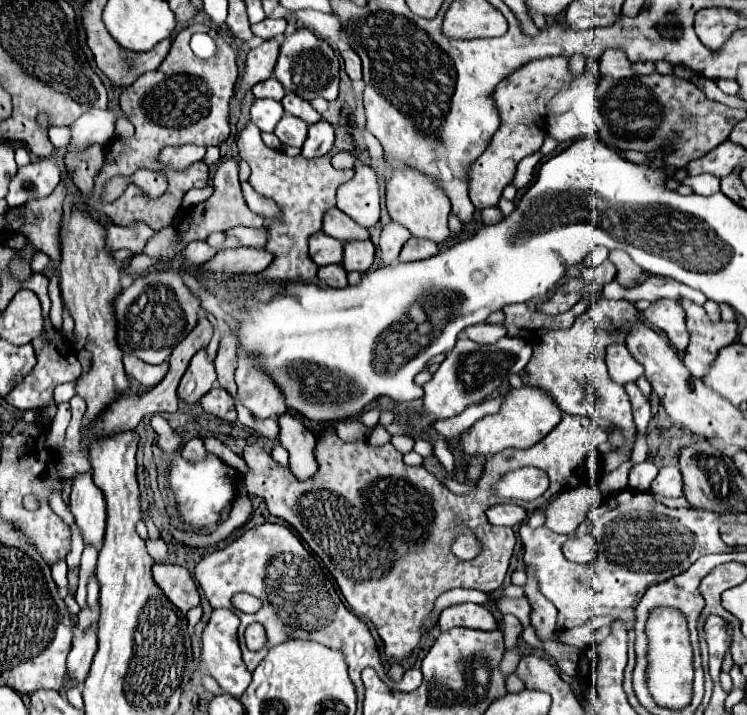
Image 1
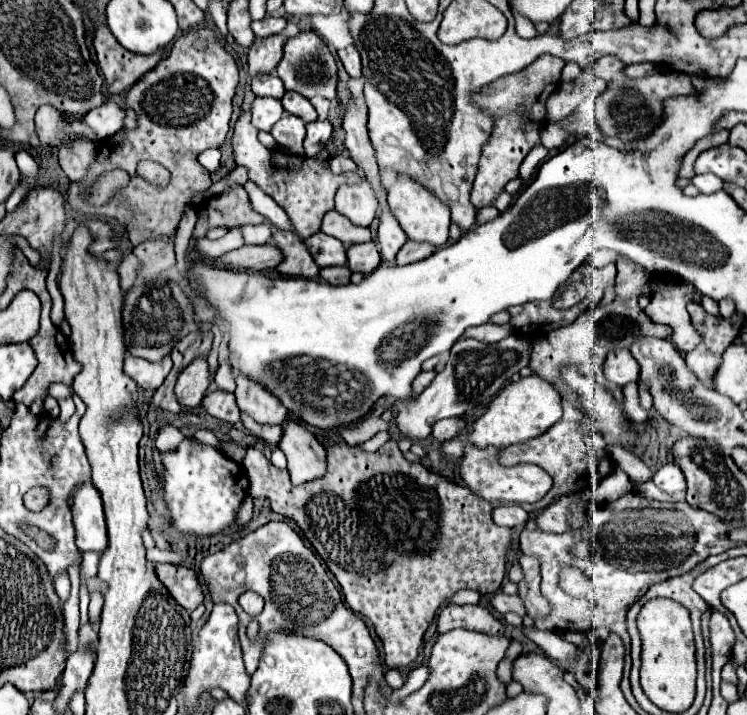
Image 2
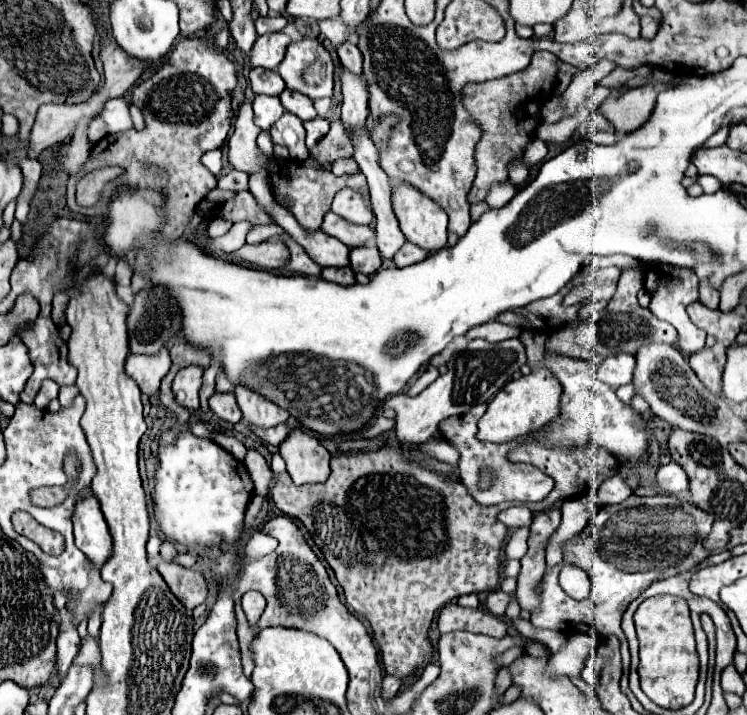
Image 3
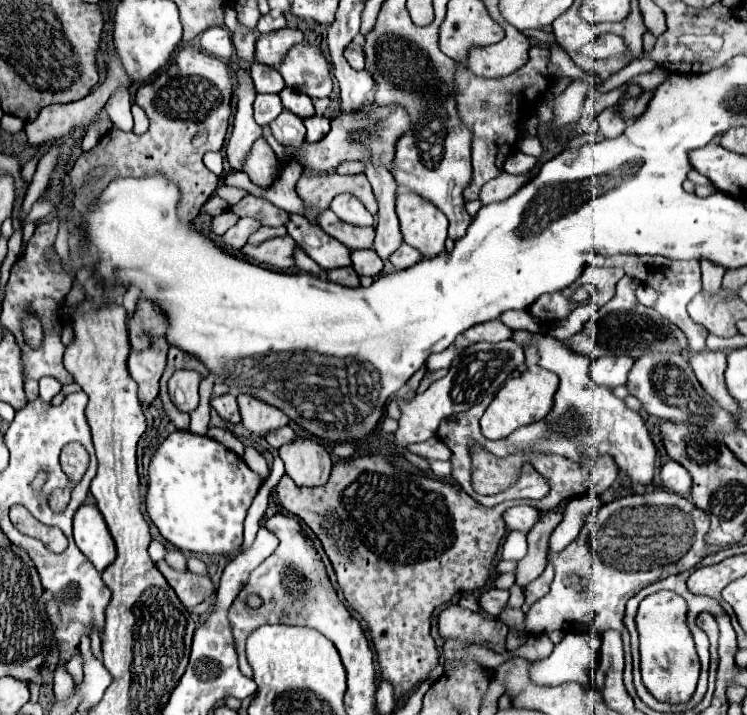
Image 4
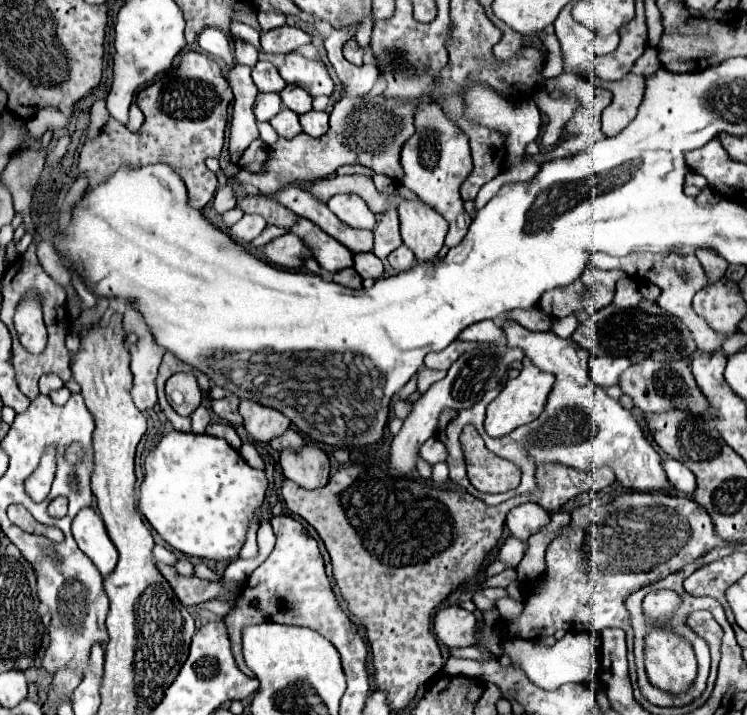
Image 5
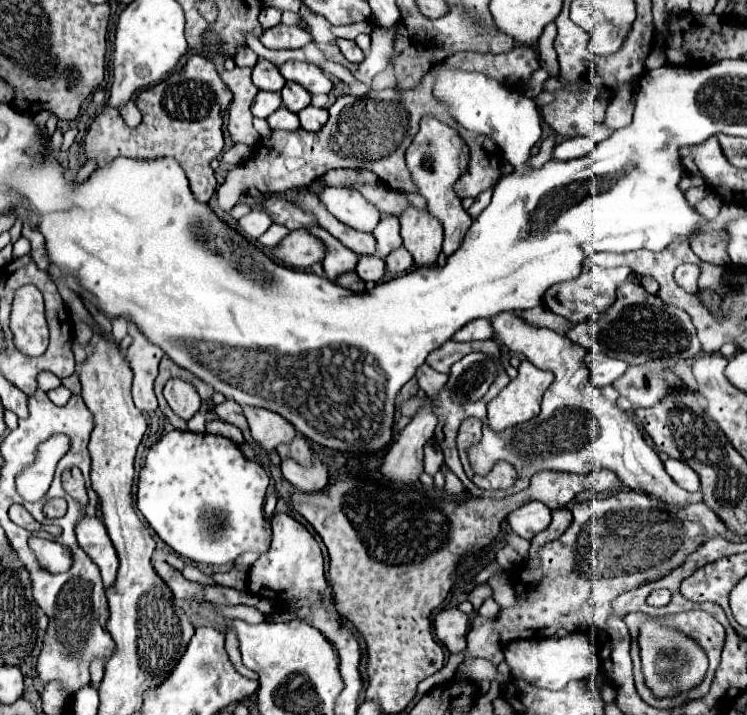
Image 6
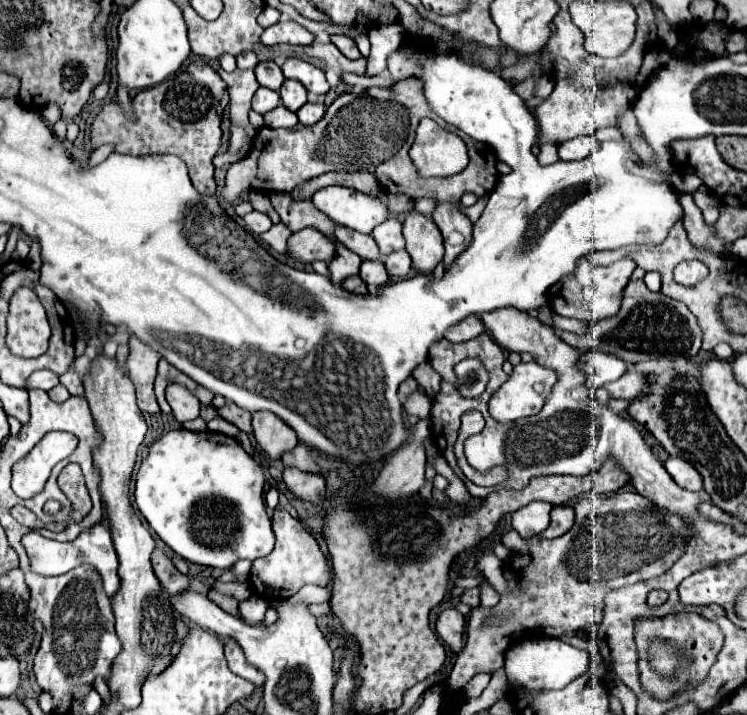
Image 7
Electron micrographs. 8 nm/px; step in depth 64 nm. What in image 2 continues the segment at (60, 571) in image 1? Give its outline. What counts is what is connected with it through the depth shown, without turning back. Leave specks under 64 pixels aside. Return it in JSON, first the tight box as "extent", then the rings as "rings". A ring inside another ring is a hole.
{"extent":[54,572,71,603],"rings":[[[62,572],[54,578],[54,588],[61,602],[64,603],[68,599],[71,589],[67,572]]]}

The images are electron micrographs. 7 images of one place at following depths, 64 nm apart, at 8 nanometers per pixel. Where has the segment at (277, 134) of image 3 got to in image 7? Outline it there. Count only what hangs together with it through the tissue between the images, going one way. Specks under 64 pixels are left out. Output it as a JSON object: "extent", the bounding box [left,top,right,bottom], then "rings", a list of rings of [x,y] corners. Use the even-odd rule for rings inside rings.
{"extent":[264,106,298,128],"rings":[[[278,106],[264,116],[264,122],[268,128],[294,128],[298,124],[298,118],[294,112],[288,112],[288,108]]]}

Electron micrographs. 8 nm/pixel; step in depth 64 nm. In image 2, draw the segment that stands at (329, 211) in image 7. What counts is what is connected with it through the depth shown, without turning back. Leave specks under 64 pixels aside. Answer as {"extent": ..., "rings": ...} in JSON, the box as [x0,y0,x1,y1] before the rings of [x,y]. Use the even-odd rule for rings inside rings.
{"extent":[336,178,378,226],"rings":[[[362,178],[358,184],[340,186],[336,192],[336,210],[352,220],[356,226],[370,226],[378,216],[376,194],[368,178]]]}

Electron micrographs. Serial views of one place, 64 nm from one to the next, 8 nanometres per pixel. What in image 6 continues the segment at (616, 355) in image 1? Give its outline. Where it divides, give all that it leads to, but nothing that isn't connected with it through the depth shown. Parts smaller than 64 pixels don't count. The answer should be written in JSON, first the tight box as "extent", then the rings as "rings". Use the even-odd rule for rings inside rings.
{"extent":[586,352,628,388],"rings":[[[594,352],[588,354],[586,362],[590,364],[590,380],[594,382],[596,388],[604,388],[604,386],[612,384],[628,368],[628,364],[624,360],[610,358],[606,354],[594,354]]]}

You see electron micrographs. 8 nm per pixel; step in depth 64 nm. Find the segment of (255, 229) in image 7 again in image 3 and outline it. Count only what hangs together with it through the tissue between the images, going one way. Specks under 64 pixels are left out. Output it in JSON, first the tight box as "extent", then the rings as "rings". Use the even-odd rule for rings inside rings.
{"extent":[210,222,252,256],"rings":[[[236,222],[224,236],[210,240],[210,254],[220,256],[220,254],[230,254],[246,244],[246,234],[252,228],[250,222]]]}

